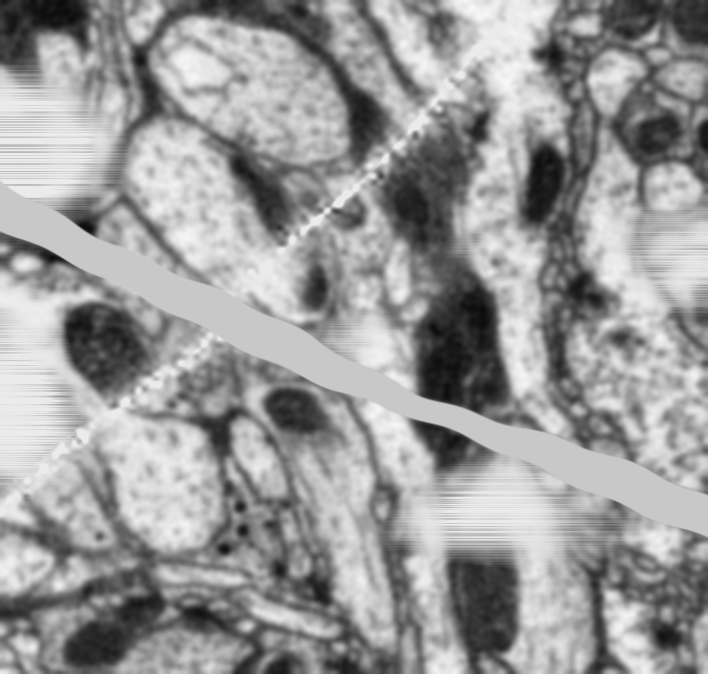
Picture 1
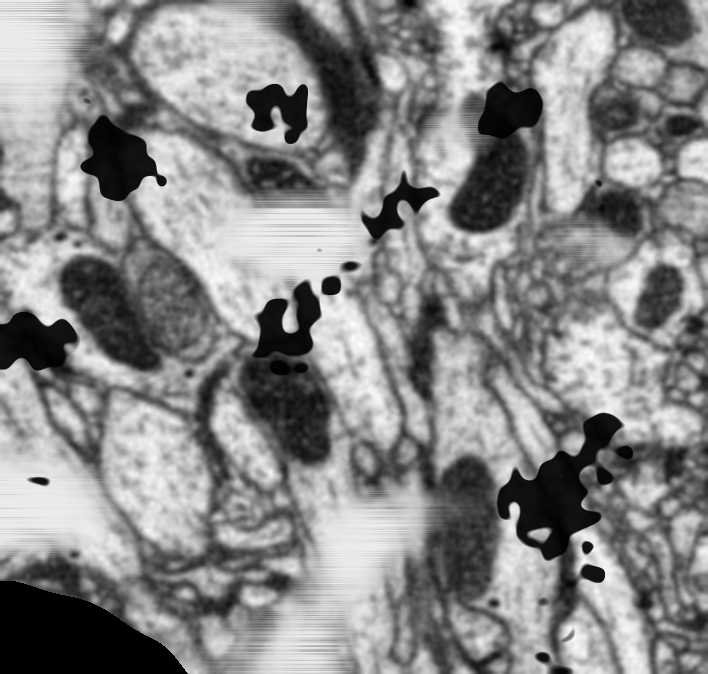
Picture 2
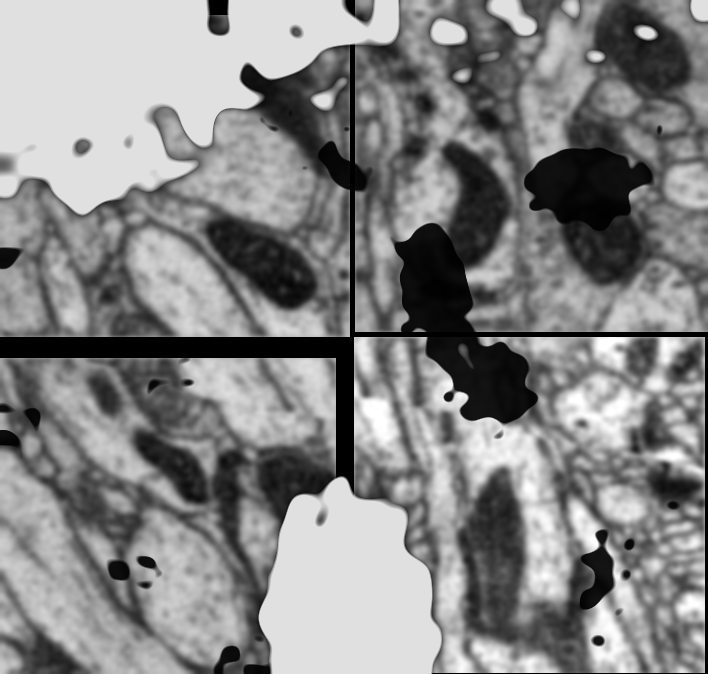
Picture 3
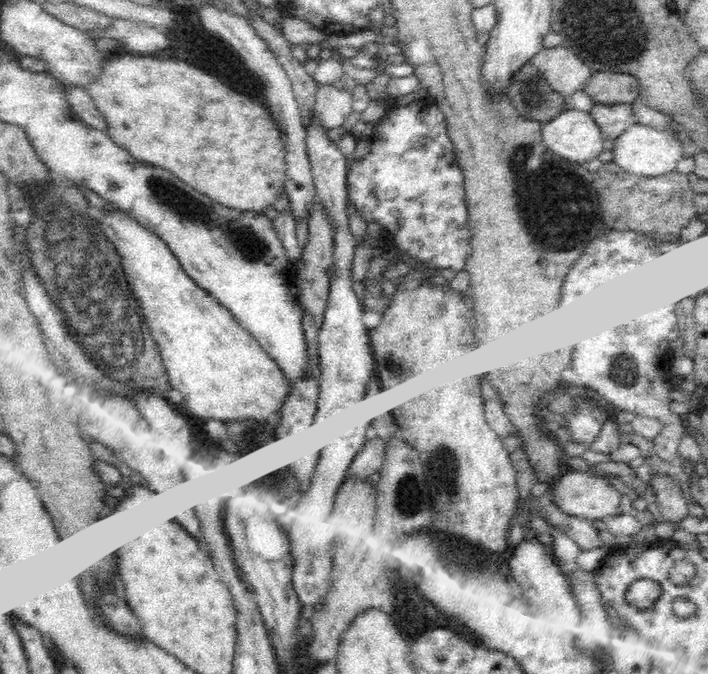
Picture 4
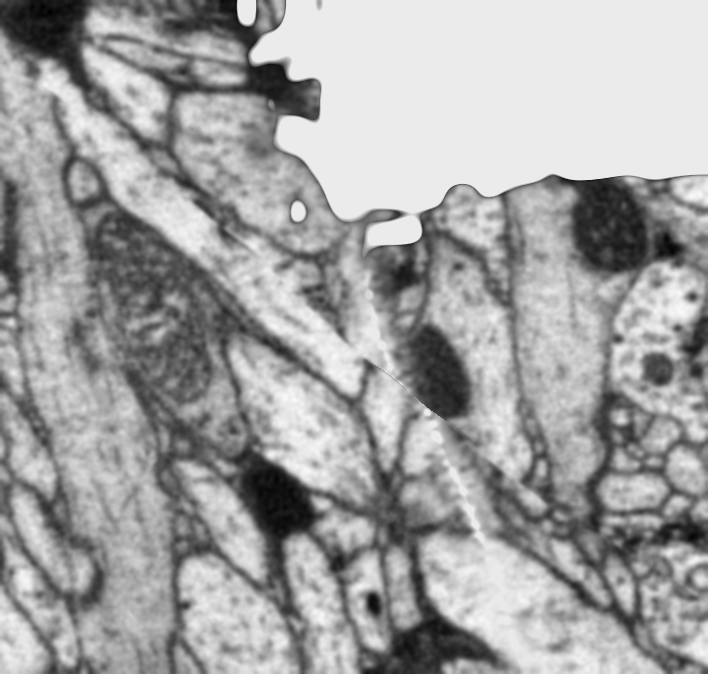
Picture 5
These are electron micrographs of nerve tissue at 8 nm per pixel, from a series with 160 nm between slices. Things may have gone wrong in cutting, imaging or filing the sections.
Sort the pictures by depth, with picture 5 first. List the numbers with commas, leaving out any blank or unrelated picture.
5, 4, 3, 2, 1

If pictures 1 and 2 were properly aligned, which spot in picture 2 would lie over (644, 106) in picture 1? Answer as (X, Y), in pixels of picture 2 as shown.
(598, 91)

